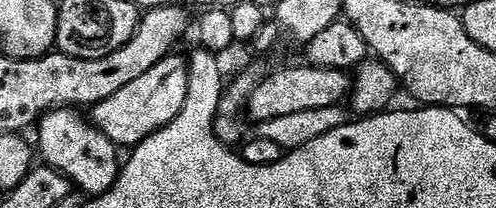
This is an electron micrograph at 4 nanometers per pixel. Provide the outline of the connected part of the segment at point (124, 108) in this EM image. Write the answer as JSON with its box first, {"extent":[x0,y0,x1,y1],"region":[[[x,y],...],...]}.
{"extent":[91,52,189,148],"region":[[[174,52],[169,57],[159,60],[155,68],[143,72],[143,76],[131,80],[131,84],[119,88],[115,96],[98,102],[91,110],[91,121],[107,140],[111,140],[119,148],[132,148],[143,140],[150,138],[155,132],[159,132],[179,112],[183,112],[183,104],[187,104],[187,84],[189,83],[188,57]]]}

